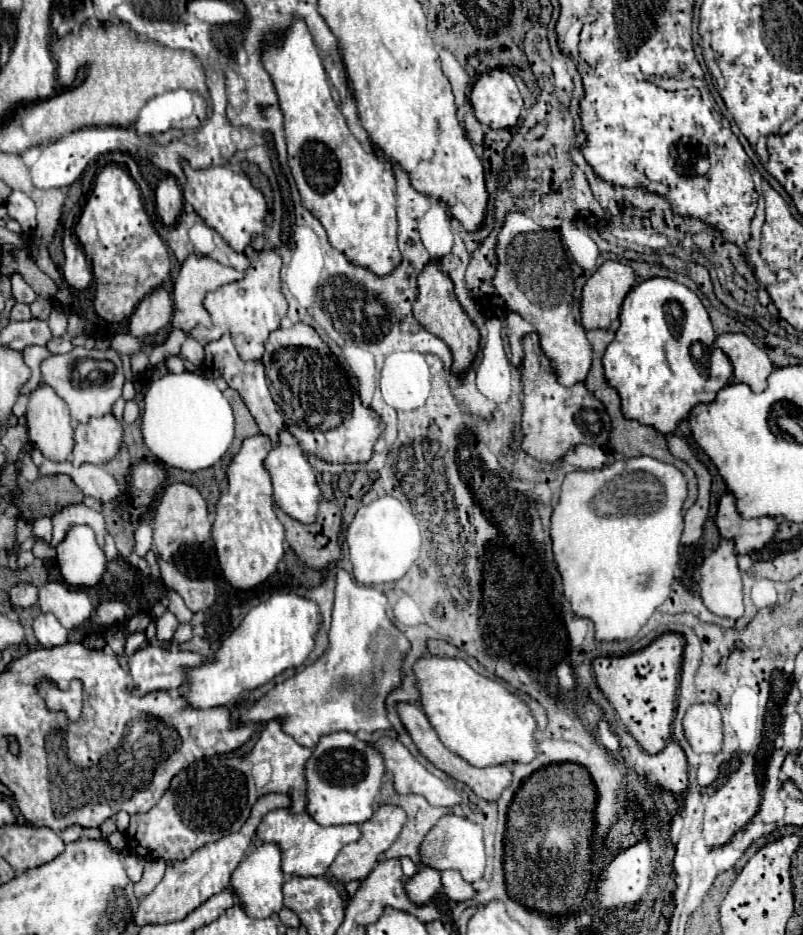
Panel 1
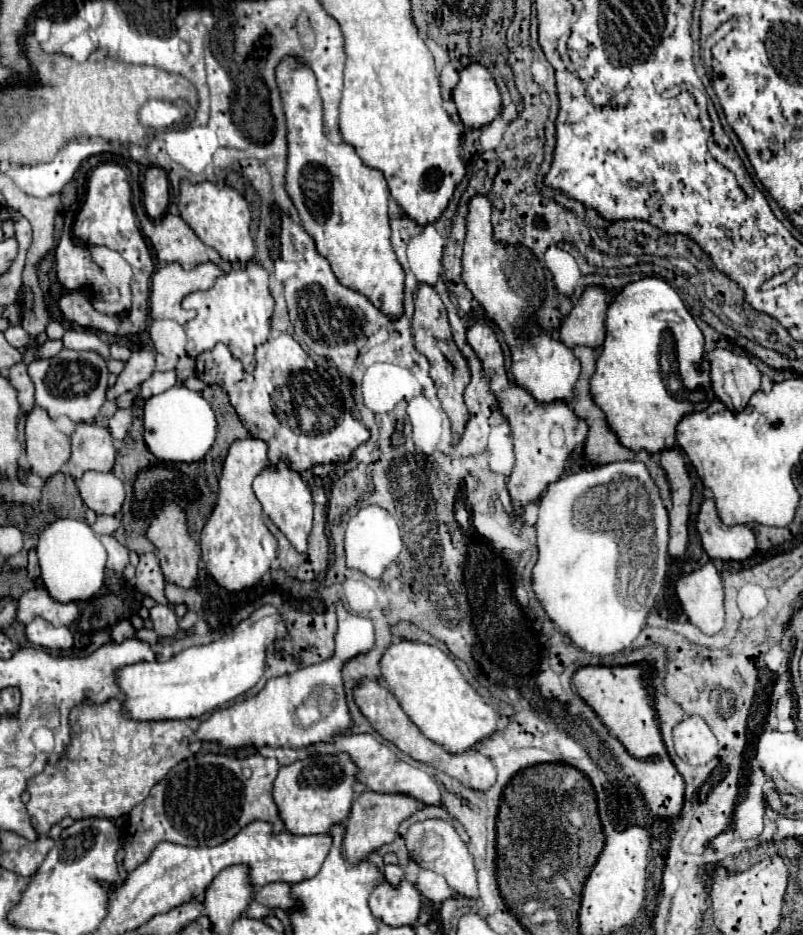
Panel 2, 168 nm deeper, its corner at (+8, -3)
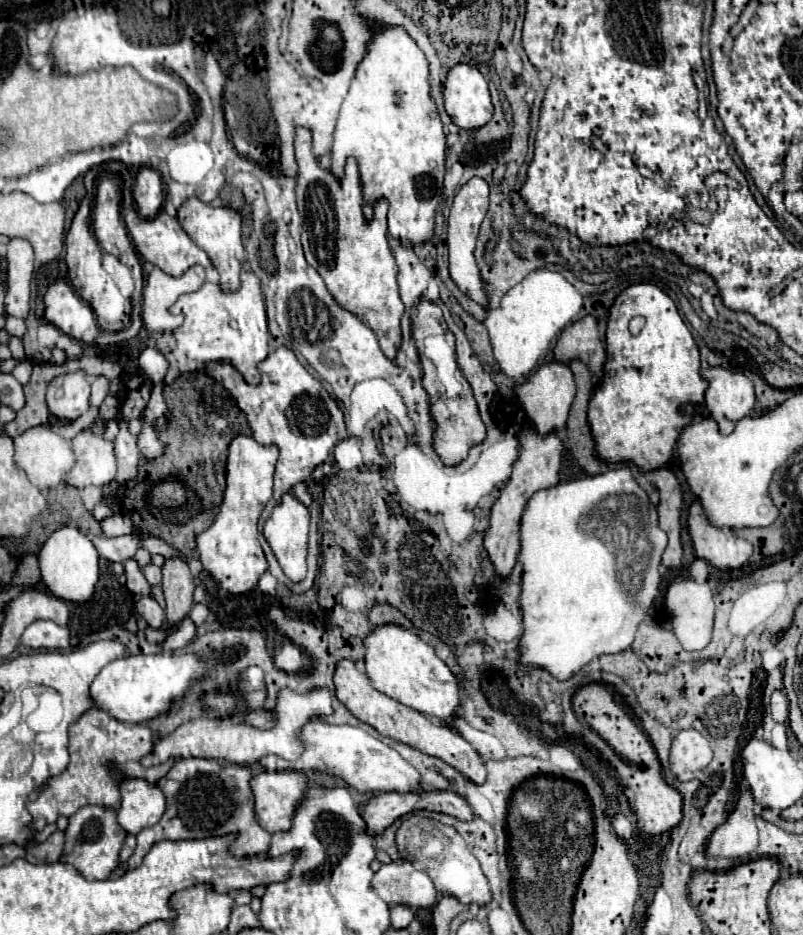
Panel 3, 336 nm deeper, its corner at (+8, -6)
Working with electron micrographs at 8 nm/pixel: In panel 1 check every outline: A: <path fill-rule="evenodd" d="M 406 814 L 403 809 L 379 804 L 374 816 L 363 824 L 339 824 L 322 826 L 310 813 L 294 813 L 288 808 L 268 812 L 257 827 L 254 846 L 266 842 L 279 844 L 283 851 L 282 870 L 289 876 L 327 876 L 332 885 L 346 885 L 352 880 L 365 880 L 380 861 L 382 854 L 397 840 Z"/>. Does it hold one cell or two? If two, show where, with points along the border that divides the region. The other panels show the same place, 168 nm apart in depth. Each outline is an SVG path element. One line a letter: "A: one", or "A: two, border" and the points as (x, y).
A: two, border (360, 825), (361, 835), (355, 841), (347, 843), (336, 854), (328, 867), (327, 874)

